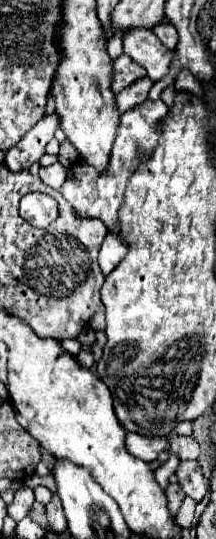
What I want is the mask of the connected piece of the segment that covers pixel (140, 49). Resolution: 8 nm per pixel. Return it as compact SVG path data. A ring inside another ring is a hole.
M151 30L127 32L123 40L123 50L147 70L147 76L151 80L161 80L169 72L173 50L163 46L163 42Z

